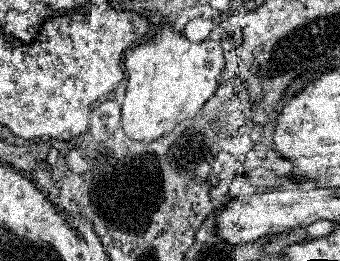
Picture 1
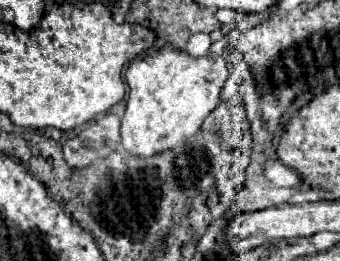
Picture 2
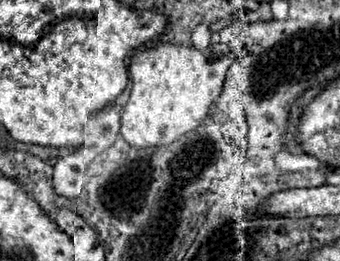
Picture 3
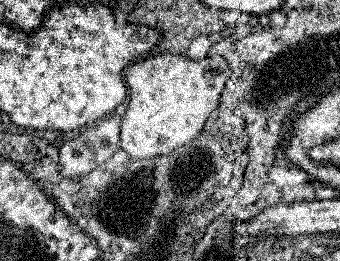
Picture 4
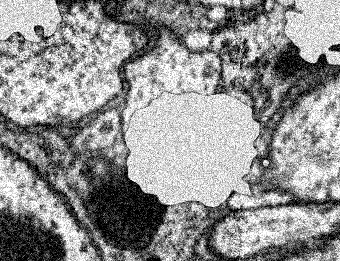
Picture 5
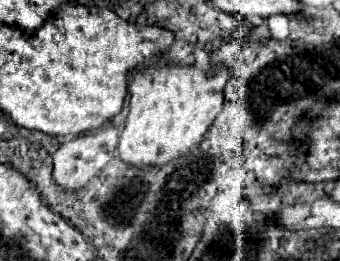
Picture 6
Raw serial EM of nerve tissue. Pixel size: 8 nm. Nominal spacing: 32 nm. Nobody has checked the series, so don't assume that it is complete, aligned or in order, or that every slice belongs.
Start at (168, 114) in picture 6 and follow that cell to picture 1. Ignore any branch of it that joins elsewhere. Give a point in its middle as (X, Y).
(170, 80)

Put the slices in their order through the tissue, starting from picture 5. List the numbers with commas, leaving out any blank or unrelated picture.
5, 1, 2, 4, 3, 6

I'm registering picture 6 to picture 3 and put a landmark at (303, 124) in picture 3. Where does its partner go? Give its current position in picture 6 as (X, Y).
(302, 138)

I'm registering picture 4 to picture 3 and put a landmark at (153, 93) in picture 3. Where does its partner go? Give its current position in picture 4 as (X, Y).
(152, 107)

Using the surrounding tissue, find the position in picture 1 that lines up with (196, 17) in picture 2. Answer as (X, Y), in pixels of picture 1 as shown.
(196, 5)

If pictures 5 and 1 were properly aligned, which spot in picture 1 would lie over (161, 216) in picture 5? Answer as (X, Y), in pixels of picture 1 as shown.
(161, 204)

